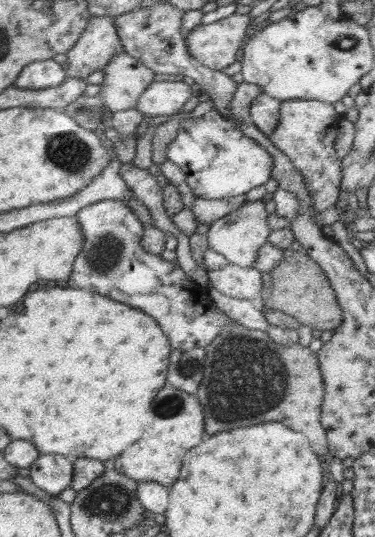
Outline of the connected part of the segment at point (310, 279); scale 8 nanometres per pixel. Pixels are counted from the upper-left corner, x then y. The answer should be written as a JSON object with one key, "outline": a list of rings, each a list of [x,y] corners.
{"outline":[[[289,249],[285,250],[284,258],[272,271],[272,292],[269,298],[258,306],[280,310],[281,313],[293,316],[299,324],[312,327],[313,330],[332,331],[342,324],[343,309],[337,301],[335,291],[328,284],[325,273],[307,254]]]}

